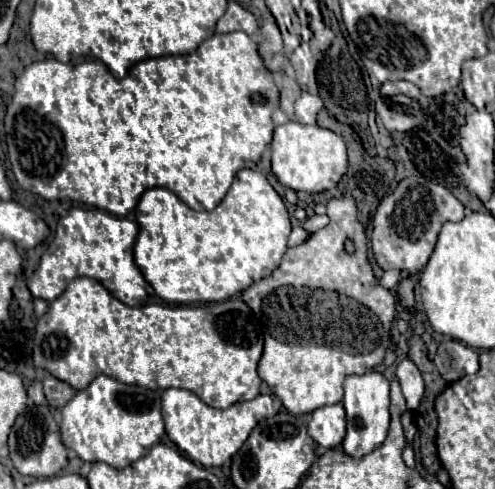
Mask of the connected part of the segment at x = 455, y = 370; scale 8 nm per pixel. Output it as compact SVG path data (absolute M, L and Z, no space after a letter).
M457 340L441 342L433 362L435 362L439 374L449 384L463 378L465 374L475 374L479 370L477 352L471 346L465 346L461 342L457 342Z

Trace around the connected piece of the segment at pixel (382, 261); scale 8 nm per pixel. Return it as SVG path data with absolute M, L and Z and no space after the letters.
M407 176L381 200L371 220L371 252L381 270L419 272L433 254L437 234L447 220L461 220L463 204L445 186L423 176Z

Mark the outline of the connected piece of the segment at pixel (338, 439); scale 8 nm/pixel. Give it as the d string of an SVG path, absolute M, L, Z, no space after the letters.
M343 404L317 408L307 424L309 436L323 448L337 448L345 438L345 408Z

